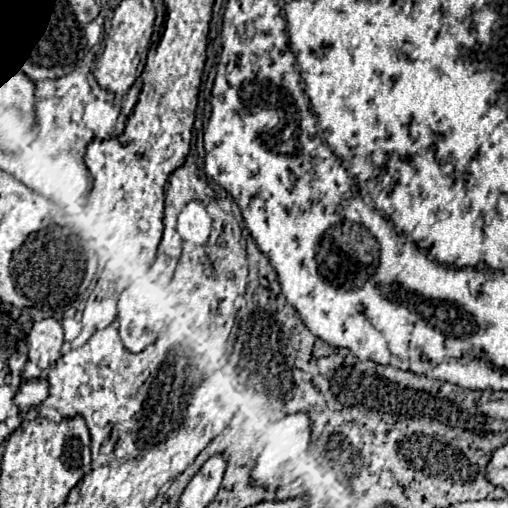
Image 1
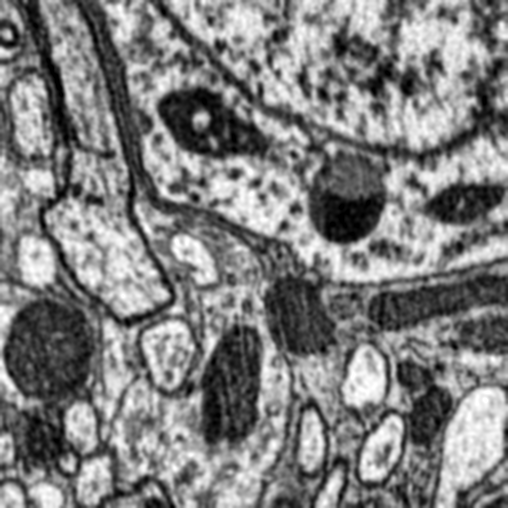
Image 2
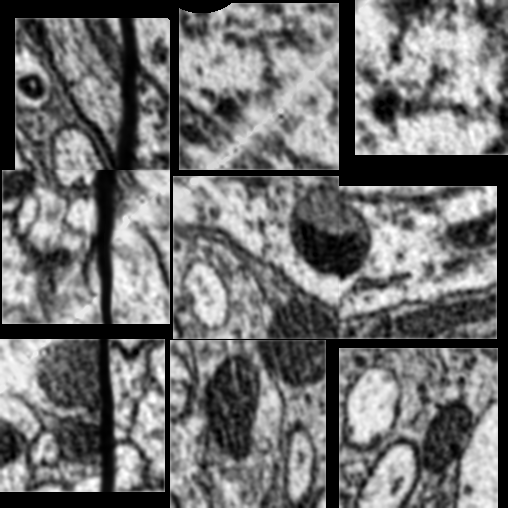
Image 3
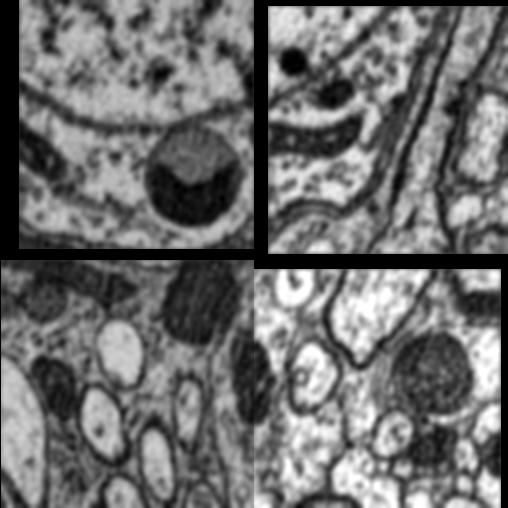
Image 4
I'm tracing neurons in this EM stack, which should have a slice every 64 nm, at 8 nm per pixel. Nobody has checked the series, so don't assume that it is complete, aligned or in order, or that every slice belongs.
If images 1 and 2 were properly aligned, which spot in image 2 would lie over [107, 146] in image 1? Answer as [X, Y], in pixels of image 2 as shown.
[57, 203]

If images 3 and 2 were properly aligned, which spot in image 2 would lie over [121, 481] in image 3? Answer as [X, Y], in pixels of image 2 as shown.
[105, 488]

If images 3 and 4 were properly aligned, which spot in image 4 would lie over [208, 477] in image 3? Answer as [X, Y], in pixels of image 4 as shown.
[270, 463]

